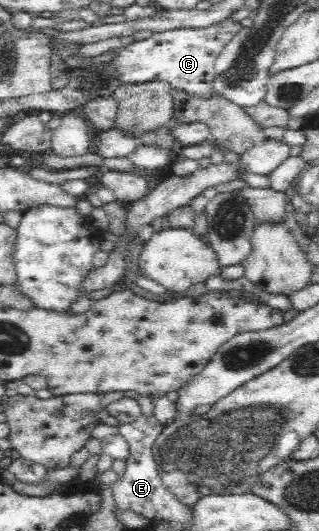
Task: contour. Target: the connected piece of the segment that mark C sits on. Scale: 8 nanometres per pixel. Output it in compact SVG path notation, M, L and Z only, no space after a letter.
M229 16L209 26L153 33L148 39L117 50L119 56L112 60L111 64L116 66L120 80L124 84L162 81L168 83L171 89L200 98L209 98L213 94L215 58L221 54L225 43L228 43L242 28L241 21L235 21Z

